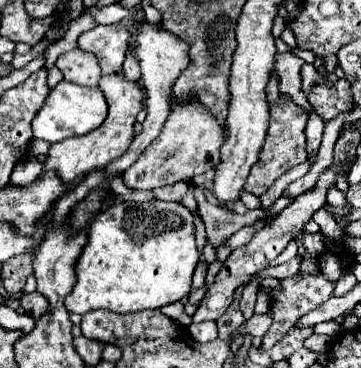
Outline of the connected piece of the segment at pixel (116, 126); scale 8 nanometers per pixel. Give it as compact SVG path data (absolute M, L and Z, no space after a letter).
M111 73L99 79L99 89L109 103L109 115L101 123L101 127L97 127L93 133L87 133L85 137L71 137L69 141L51 145L47 161L43 163L43 171L57 169L63 183L75 183L81 175L93 169L103 169L109 161L121 157L135 137L133 127L137 121L137 113L143 109L143 87L137 81L127 81L123 73Z

